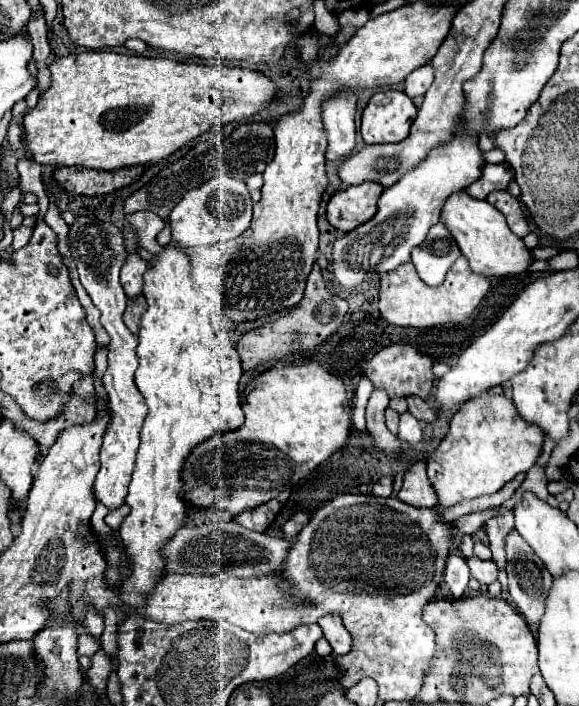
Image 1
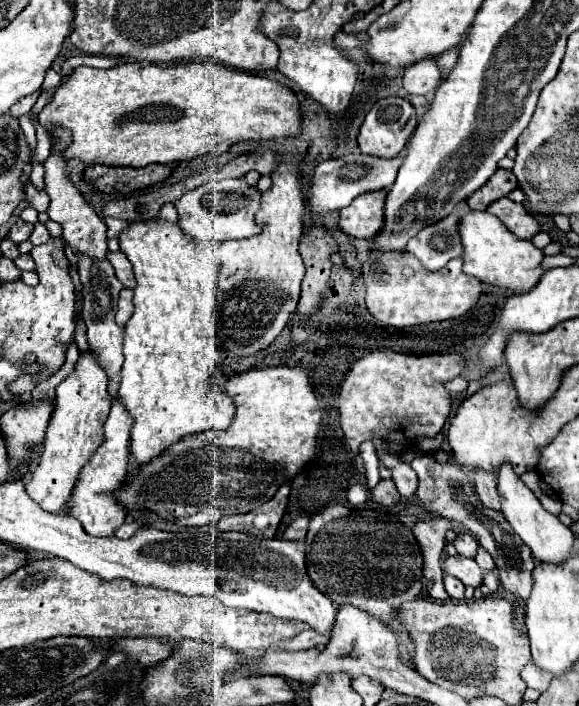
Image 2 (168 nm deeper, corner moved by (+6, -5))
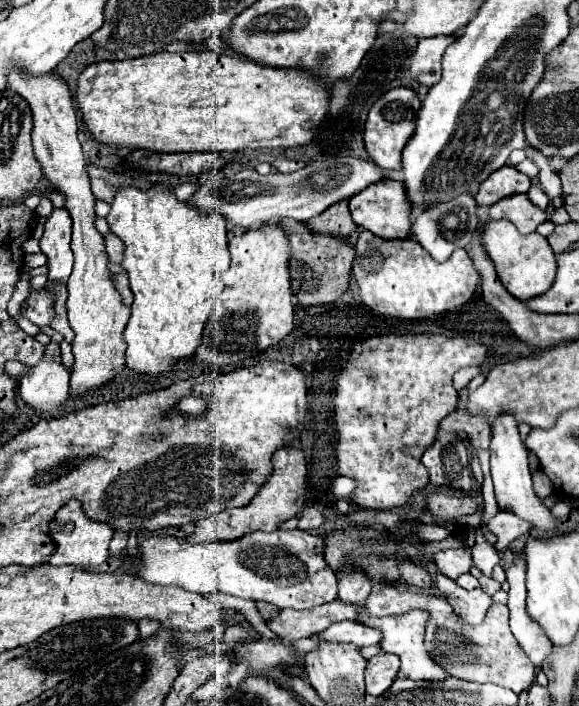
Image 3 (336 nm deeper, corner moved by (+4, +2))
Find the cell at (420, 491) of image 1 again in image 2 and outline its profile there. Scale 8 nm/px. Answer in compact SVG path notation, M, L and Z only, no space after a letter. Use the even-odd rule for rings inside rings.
M422 455L418 457L418 461L412 461L412 469L418 473L418 493L416 493L416 503L428 511L428 513L436 513L440 517L452 519L462 523L476 539L478 543L494 557L502 587L506 591L510 591L516 599L526 601L530 591L532 591L532 569L536 565L536 561L532 559L532 551L530 547L512 531L512 527L508 525L508 521L504 519L504 515L500 511L488 509L482 505L482 501L478 499L474 485L470 483L470 473L466 469L454 467L450 463L436 463L434 457Z

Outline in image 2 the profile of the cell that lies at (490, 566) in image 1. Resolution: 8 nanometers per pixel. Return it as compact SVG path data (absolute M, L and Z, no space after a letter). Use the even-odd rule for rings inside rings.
M462 555L446 557L444 559L444 573L460 579L466 587L470 587L470 585L480 587L482 585L482 569L478 567L478 563L474 559L468 559Z

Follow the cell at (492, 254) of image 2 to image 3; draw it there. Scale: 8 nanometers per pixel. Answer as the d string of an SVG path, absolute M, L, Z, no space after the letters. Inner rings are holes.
M490 218L482 224L480 238L482 238L482 248L492 260L500 282L506 286L508 292L512 292L512 296L516 296L518 300L528 300L540 296L552 286L556 274L556 258L544 236L540 236L538 232L524 236L508 220Z

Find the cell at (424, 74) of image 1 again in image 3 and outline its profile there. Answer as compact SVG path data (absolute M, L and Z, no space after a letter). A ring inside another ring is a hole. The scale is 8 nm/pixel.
M456 34L454 36L432 36L426 40L420 40L416 54L412 58L410 76L428 88L434 86L440 80L440 58L454 40L456 40Z

